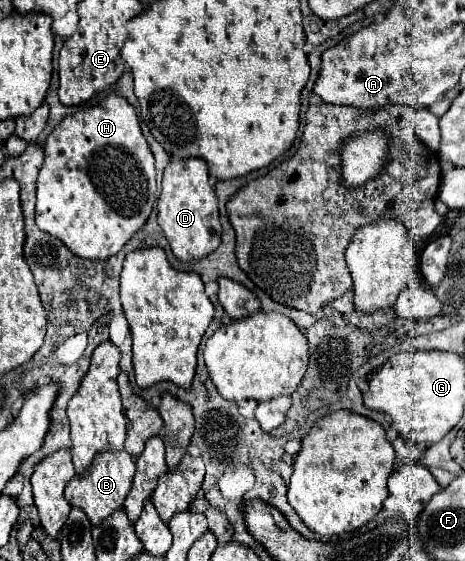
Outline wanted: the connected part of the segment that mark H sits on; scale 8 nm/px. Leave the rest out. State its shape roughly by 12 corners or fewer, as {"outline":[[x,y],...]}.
{"outline":[[113,91],[51,131],[35,223],[109,259],[155,203],[155,159]]}

